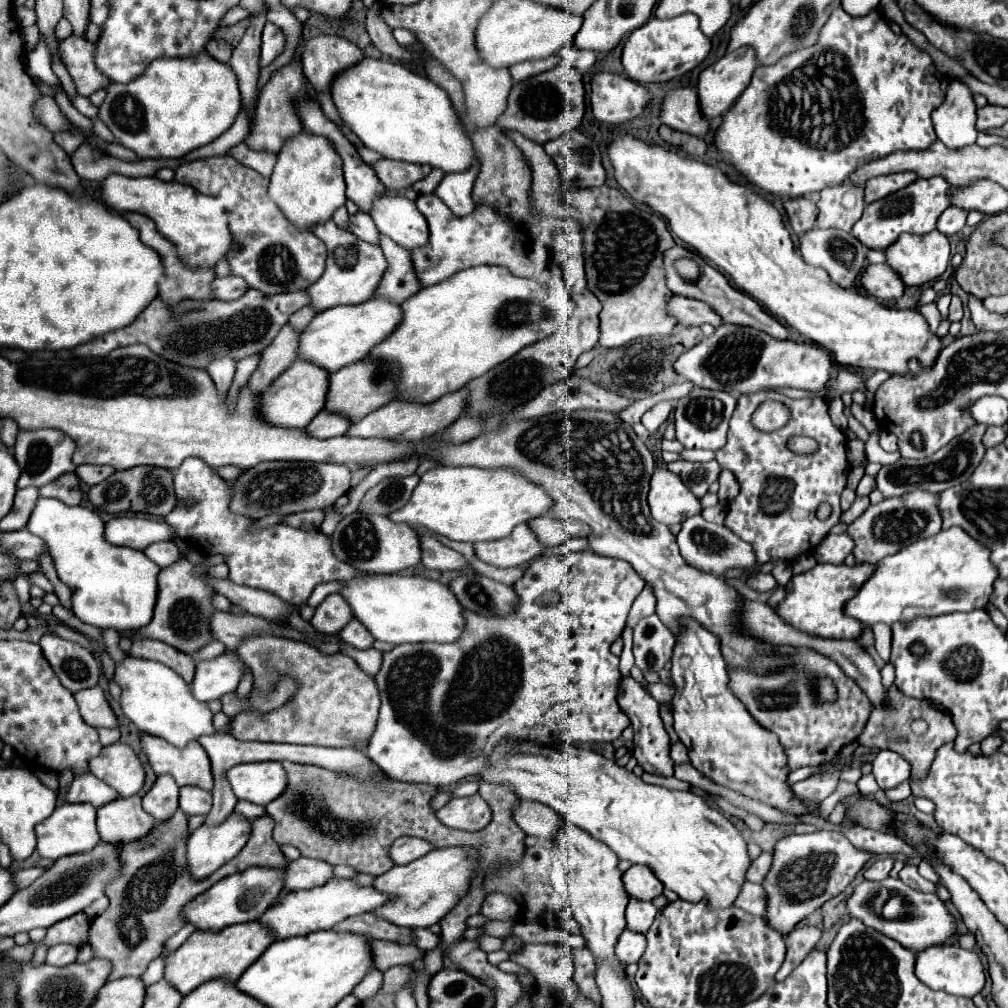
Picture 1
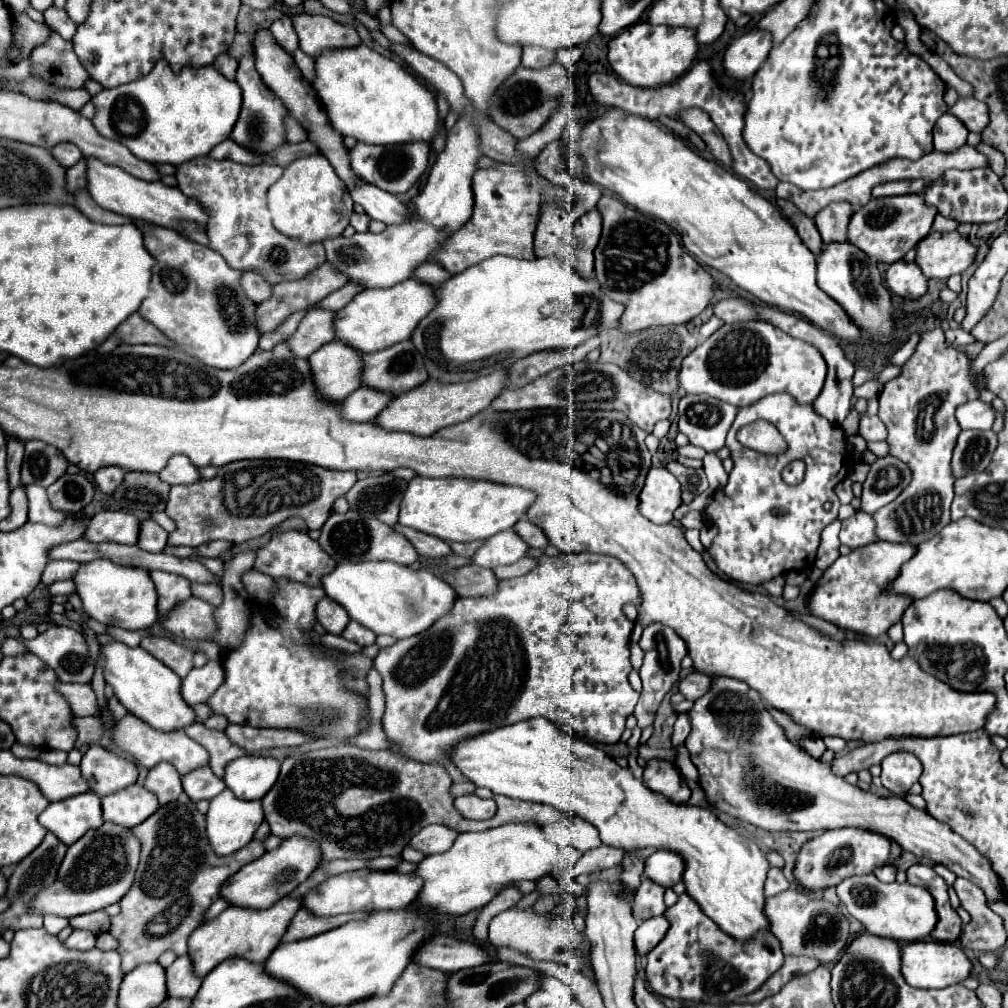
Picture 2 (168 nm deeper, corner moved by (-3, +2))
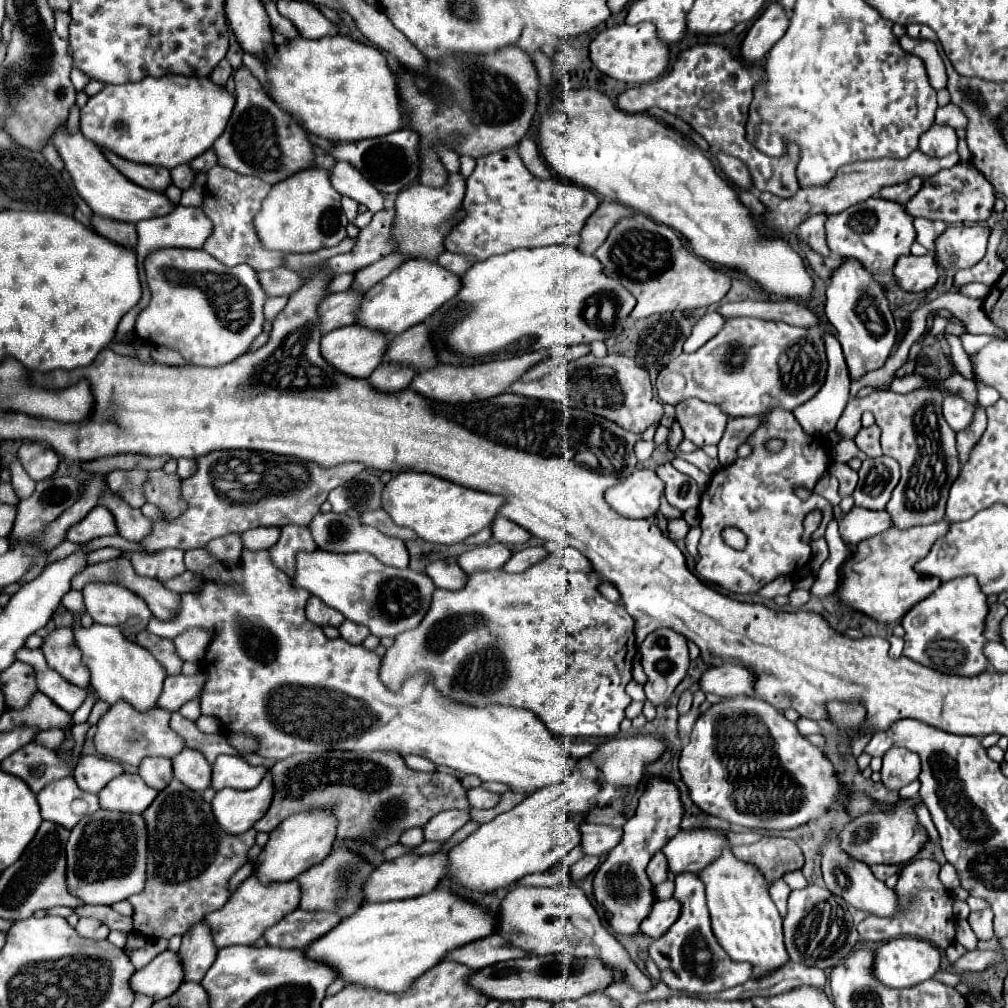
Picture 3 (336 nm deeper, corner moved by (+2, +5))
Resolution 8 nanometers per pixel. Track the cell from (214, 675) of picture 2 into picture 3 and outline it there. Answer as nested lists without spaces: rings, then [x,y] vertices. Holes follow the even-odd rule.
[[[197,673],[191,677],[187,677],[187,675],[167,677],[165,685],[163,685],[163,693],[157,699],[157,705],[161,709],[167,709],[167,711],[179,711],[179,707],[183,703],[187,703],[199,695],[203,683],[205,683],[203,673]]]

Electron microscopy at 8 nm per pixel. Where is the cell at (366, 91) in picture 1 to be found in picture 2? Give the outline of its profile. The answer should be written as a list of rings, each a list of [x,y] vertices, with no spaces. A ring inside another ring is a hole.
[[[364,44],[354,50],[328,50],[328,54],[320,54],[320,58],[316,58],[314,88],[330,124],[342,136],[352,136],[364,144],[430,144],[442,128],[434,94],[396,60]]]

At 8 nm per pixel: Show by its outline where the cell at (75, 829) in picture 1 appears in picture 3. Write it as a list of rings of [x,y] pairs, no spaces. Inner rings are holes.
[[[63,777],[47,783],[37,793],[37,801],[43,819],[59,823],[67,829],[73,829],[79,819],[99,809],[97,795],[79,789],[73,777]]]

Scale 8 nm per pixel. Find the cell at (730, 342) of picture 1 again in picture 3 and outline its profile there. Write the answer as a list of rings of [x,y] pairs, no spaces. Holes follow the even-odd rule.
[[[755,317],[727,319],[725,327],[699,351],[679,355],[657,377],[663,403],[679,405],[695,397],[717,405],[727,417],[763,415],[773,407],[793,411],[807,403],[825,383],[827,357],[823,327],[795,327],[783,321]]]

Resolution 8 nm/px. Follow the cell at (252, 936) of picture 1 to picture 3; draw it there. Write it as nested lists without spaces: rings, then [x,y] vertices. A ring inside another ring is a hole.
[[[251,875],[233,891],[229,901],[221,909],[207,915],[205,921],[209,923],[215,945],[219,949],[227,945],[253,945],[267,927],[275,925],[279,919],[283,919],[283,915],[295,911],[299,907],[299,899],[301,899],[301,887],[295,879],[265,885],[257,879],[257,875]]]

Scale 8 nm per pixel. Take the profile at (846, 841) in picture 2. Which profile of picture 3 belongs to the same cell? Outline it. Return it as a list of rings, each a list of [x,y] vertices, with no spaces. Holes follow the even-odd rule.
[[[899,799],[889,809],[891,813],[873,811],[873,813],[865,813],[865,815],[853,819],[841,831],[843,851],[847,851],[849,855],[855,855],[855,859],[859,859],[867,865],[875,865],[875,863],[901,865],[901,863],[911,861],[929,839],[925,827],[919,823],[917,813],[915,813],[919,803],[921,803],[921,799]]]

